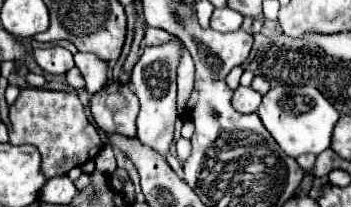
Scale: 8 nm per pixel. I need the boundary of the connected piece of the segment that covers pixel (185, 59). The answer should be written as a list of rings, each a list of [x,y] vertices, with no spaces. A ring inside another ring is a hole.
[[[185,47],[181,49],[181,65],[177,67],[177,85],[179,85],[179,93],[177,93],[177,107],[179,107],[179,115],[185,113],[185,101],[193,89],[193,59],[191,55],[185,51]]]

